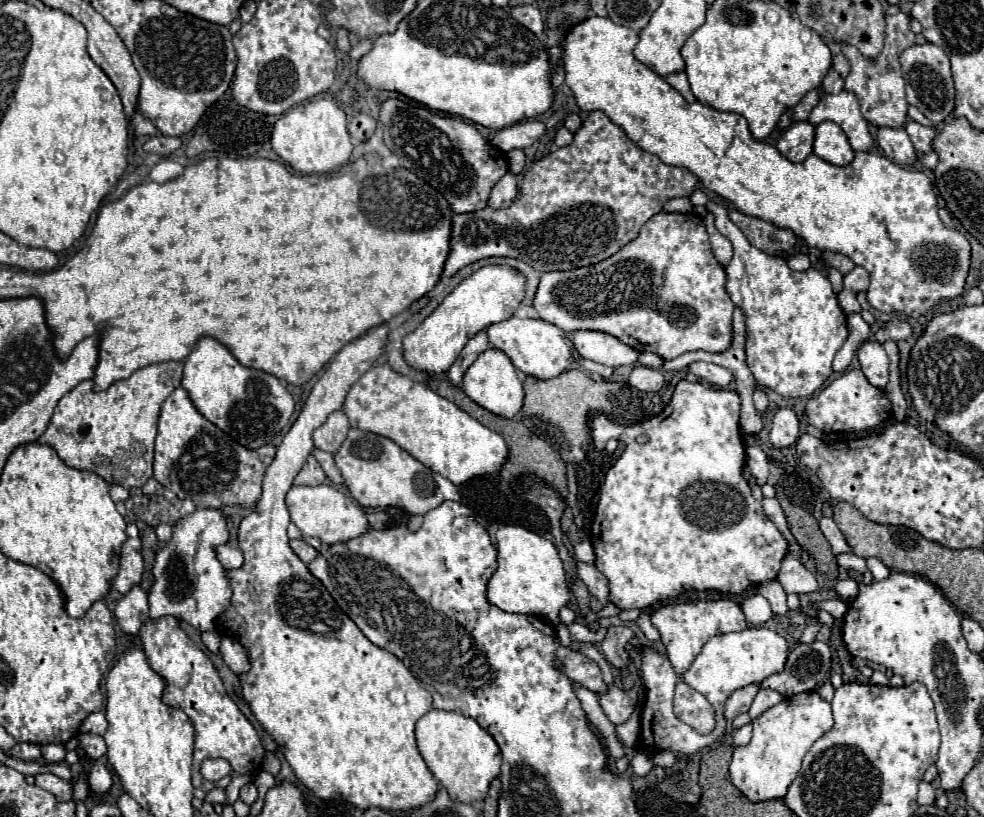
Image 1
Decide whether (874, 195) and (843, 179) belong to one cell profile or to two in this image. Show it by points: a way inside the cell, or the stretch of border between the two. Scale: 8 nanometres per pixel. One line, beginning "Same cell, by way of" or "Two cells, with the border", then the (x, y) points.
Same cell, by way of (839, 187)

